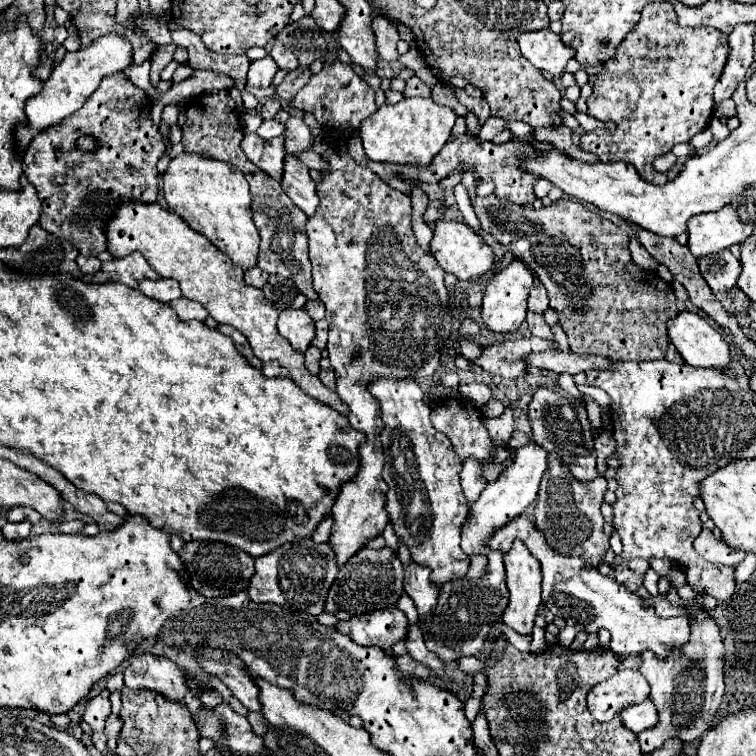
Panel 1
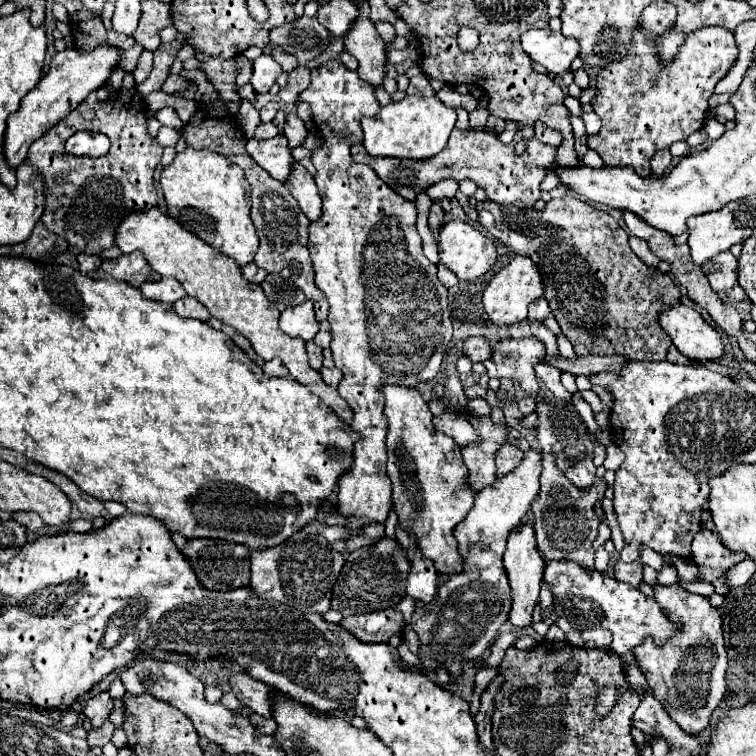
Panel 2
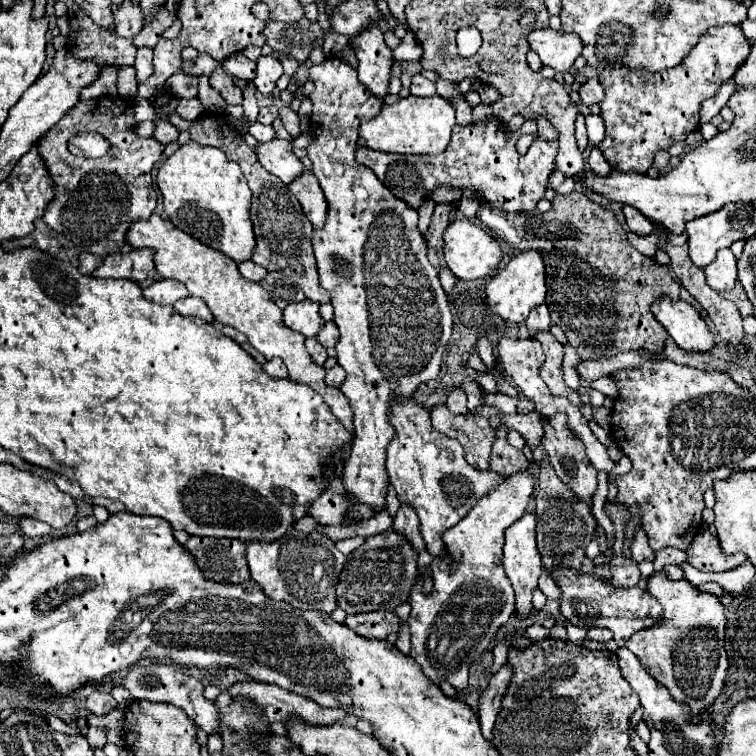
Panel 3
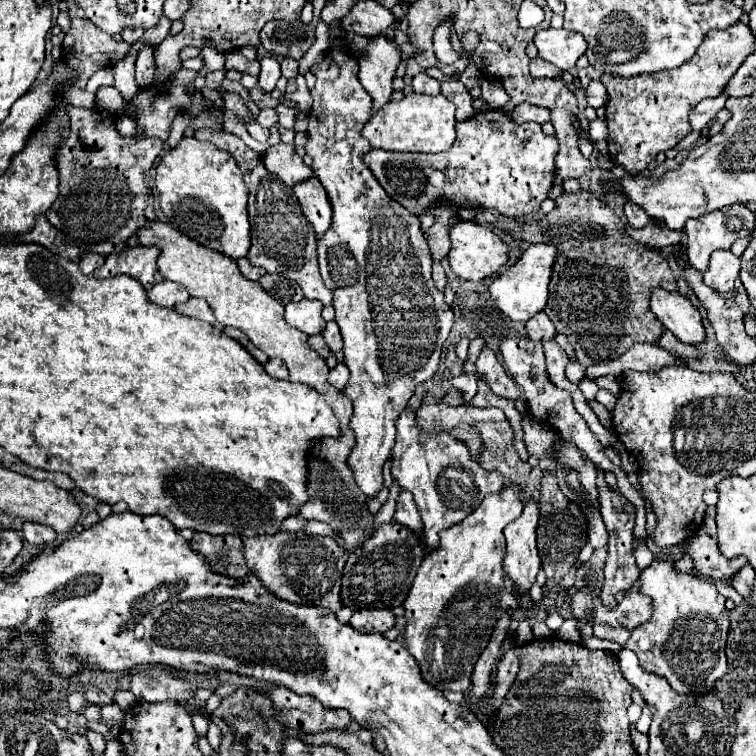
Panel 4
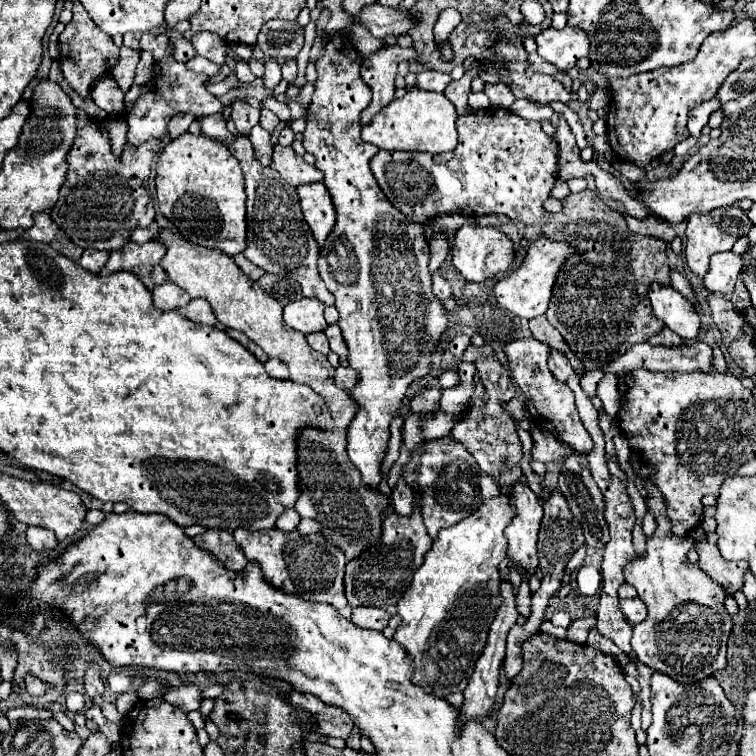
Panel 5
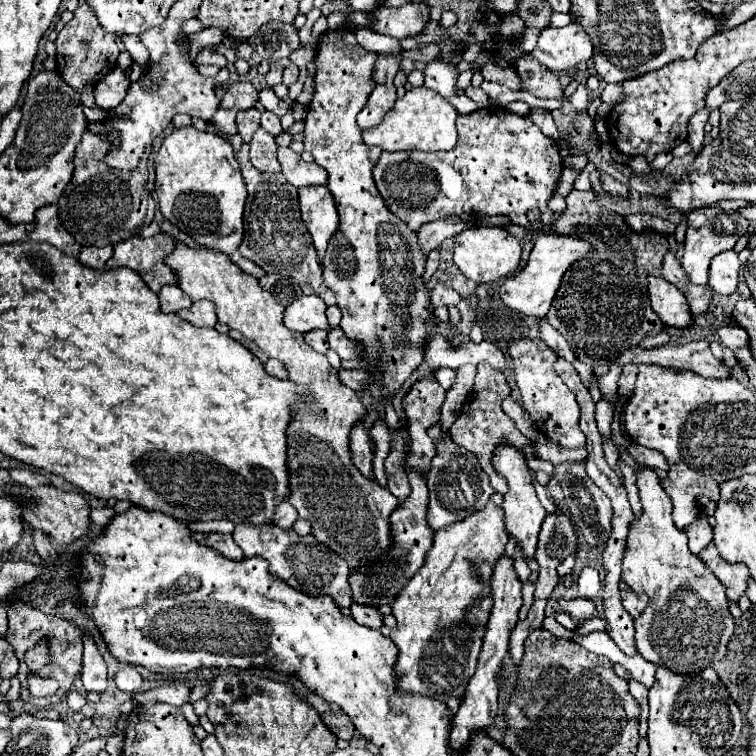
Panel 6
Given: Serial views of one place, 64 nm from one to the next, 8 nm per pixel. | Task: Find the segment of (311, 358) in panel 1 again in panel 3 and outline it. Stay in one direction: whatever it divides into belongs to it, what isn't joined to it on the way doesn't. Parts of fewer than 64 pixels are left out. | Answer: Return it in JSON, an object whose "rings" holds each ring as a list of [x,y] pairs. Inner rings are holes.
{"rings":[[[306,338],[306,348],[308,348],[308,352],[310,352],[310,356],[312,356],[312,360],[314,360],[316,364],[324,364],[324,362],[326,362],[328,354],[326,354],[324,346],[318,344],[316,338]]]}

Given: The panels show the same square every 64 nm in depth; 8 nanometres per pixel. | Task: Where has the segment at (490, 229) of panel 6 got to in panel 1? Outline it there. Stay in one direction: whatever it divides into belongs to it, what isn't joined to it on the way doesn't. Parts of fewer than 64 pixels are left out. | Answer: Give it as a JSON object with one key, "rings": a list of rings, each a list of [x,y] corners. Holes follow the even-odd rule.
{"rings":[[[446,220],[436,222],[434,236],[430,240],[430,254],[438,260],[444,272],[454,274],[458,280],[470,280],[470,278],[482,276],[494,264],[494,254],[490,246],[484,244],[482,238],[462,222],[446,222]]]}

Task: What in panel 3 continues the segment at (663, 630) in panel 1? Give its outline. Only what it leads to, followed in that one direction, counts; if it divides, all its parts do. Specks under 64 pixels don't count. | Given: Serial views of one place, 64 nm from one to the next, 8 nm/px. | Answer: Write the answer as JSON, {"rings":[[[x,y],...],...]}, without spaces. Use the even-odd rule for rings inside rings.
{"rings":[[[552,568],[548,576],[558,584],[562,592],[560,614],[580,628],[600,626],[600,628],[612,630],[614,642],[618,644],[618,648],[624,648],[634,632],[650,628],[652,624],[658,624],[662,620],[660,602],[640,588],[622,588],[622,586],[618,588],[618,586],[612,586],[610,580],[604,580],[604,576],[596,572],[584,574],[572,568],[556,568],[556,570]]]}

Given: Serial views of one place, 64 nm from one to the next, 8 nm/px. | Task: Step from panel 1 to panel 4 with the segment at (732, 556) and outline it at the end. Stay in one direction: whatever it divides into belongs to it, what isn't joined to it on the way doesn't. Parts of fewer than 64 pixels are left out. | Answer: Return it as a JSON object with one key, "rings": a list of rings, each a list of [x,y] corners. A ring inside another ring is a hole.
{"rings":[[[706,532],[696,534],[688,546],[686,546],[688,556],[694,562],[694,570],[698,570],[700,574],[708,574],[714,580],[722,580],[722,582],[730,582],[730,578],[748,562],[744,560],[744,556],[726,560],[722,556],[722,552],[718,550],[718,542],[716,538],[708,536]]]}

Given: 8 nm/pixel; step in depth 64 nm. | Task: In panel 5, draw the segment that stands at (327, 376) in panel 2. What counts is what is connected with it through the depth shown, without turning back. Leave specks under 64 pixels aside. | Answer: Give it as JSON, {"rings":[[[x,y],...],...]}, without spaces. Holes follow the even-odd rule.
{"rings":[[[338,366],[334,370],[334,382],[336,382],[338,388],[350,390],[356,384],[356,380],[358,380],[358,376],[356,376],[356,372],[350,366]]]}

